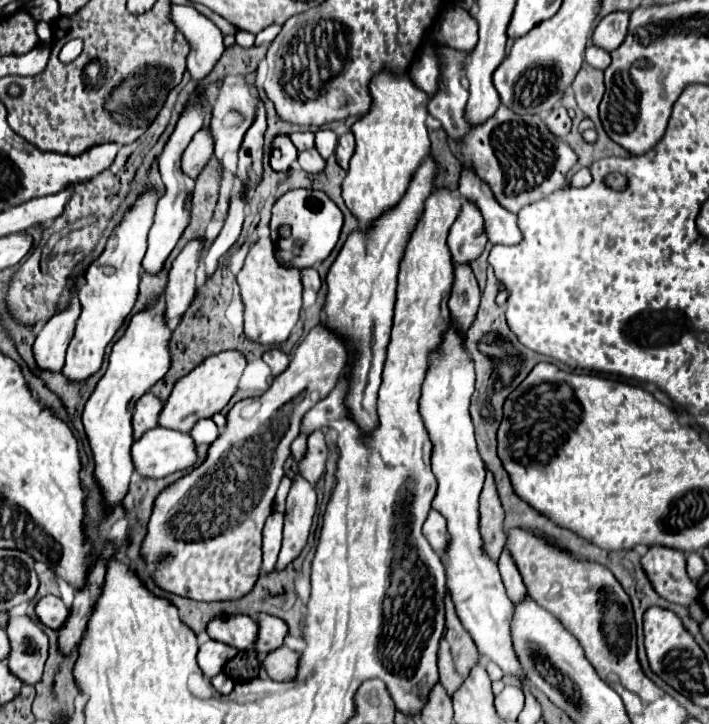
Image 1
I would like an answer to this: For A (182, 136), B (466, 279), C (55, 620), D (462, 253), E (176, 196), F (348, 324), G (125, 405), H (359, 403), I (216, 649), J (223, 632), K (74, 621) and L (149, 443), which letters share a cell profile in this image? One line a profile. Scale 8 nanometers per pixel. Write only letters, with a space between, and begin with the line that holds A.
A E
B
C
D
F H
G
I
J
K
L

